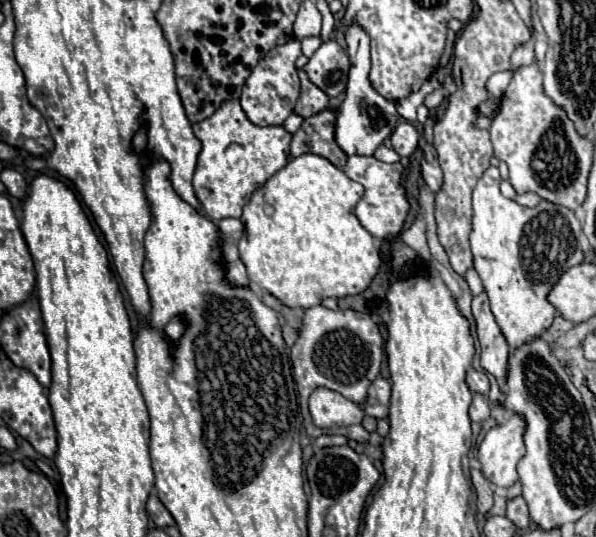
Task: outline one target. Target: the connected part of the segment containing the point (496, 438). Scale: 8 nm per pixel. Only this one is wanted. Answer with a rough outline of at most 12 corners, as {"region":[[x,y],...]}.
{"region":[[510,415],[486,433],[478,461],[488,481],[510,487],[526,453],[524,421]]}

